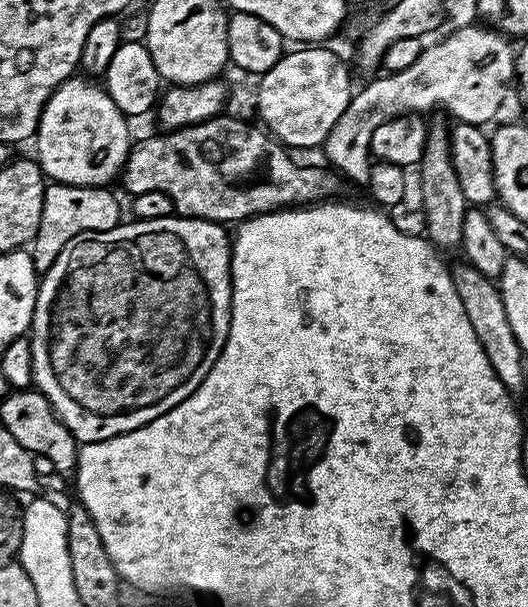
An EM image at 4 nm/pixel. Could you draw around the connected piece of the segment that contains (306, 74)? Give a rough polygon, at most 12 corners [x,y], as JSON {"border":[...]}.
{"border":[[332,50],[259,75],[259,121],[285,147],[328,139],[354,85]]}

